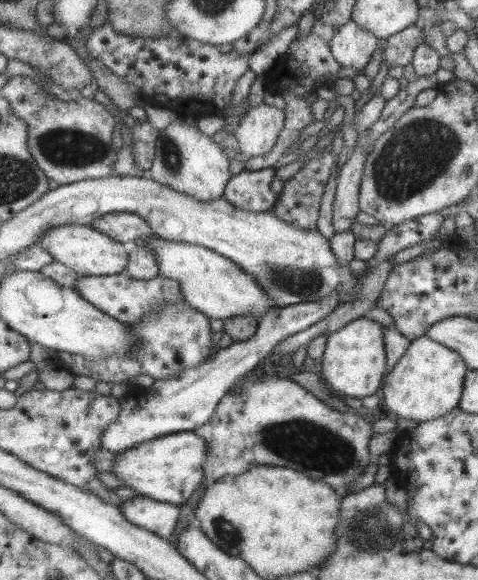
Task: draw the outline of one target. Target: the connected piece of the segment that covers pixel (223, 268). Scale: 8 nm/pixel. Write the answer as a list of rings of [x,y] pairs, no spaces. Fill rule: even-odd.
[[[154,234],[135,243],[146,245],[154,253],[154,260],[158,267],[157,276],[174,279],[179,283],[183,302],[199,310],[209,319],[224,320],[242,315],[259,318],[267,309],[275,307],[275,302],[261,292],[251,276],[243,273],[235,263],[211,249],[190,243],[169,241]]]

